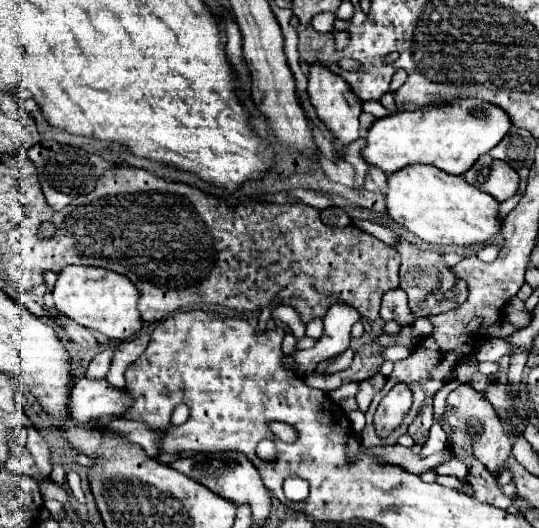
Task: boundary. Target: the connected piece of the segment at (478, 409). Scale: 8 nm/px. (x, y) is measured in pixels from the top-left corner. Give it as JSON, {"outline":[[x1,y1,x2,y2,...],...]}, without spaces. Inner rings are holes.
{"outline":[[462,384,458,386,448,398,446,398,446,414,444,420,454,428,454,436,450,440,452,452,456,454,456,458,460,458,464,462,464,452,470,450,478,460,482,460,482,464,496,474,506,460,512,454,512,440,508,438,506,430,504,430,504,422,498,416,498,412,494,410,494,406,486,400,484,392,474,390,470,384],[450,406,454,406,456,410,452,412]]}

